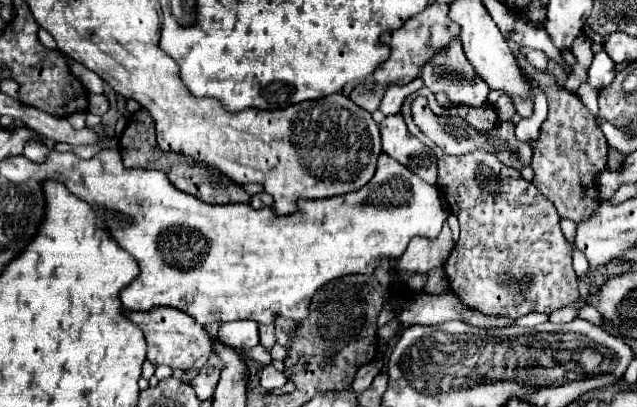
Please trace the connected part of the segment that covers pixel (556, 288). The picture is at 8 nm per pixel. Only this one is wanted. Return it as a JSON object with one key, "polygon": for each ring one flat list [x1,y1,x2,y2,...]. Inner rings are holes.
{"polygon":[[472,152,472,154,456,156,456,162,438,162,438,188,442,190,444,200,447,200,447,204,450,206,450,212,456,214,456,218,458,218,458,222,460,222,460,238,458,238,458,242,456,242,456,246,454,246,450,258,446,260,444,270,446,270,450,288,458,294,460,302,462,302,466,308,478,310,478,312,488,314,488,316,490,316,490,314,496,314,496,316,506,316,506,318,520,318,520,316,526,316,526,314,530,314,530,312,550,314,550,312,554,312,554,310,558,310,558,308,562,308,562,306,566,306,566,304,570,304,570,302,574,302,574,300,578,298,578,278,576,278,576,274,574,274,574,270,572,270,572,258,570,258,572,248,570,248,570,244,566,242,566,238,564,238,564,234,562,234,562,230,560,230,560,216,558,216,558,212,554,210,552,202,550,202,548,198,544,198,544,196,540,194,540,190,534,188,532,182,526,182,526,180,520,176,518,170,504,166,504,164,496,158,496,154],[502,272,510,272,510,274,512,274,512,272,528,272,528,274,534,278,534,286,530,288,530,292,526,294,524,300,514,300,510,294,504,294,504,286,500,286,500,282,502,282]]}

